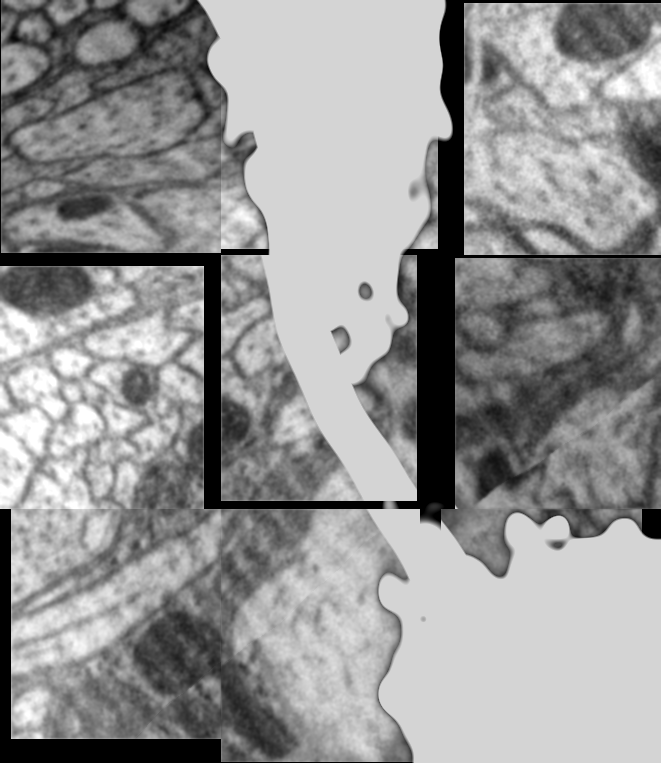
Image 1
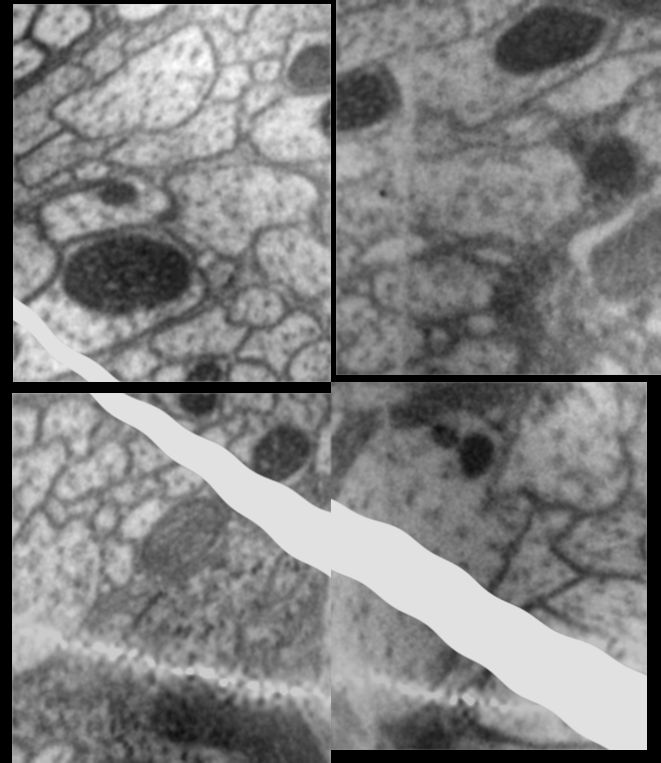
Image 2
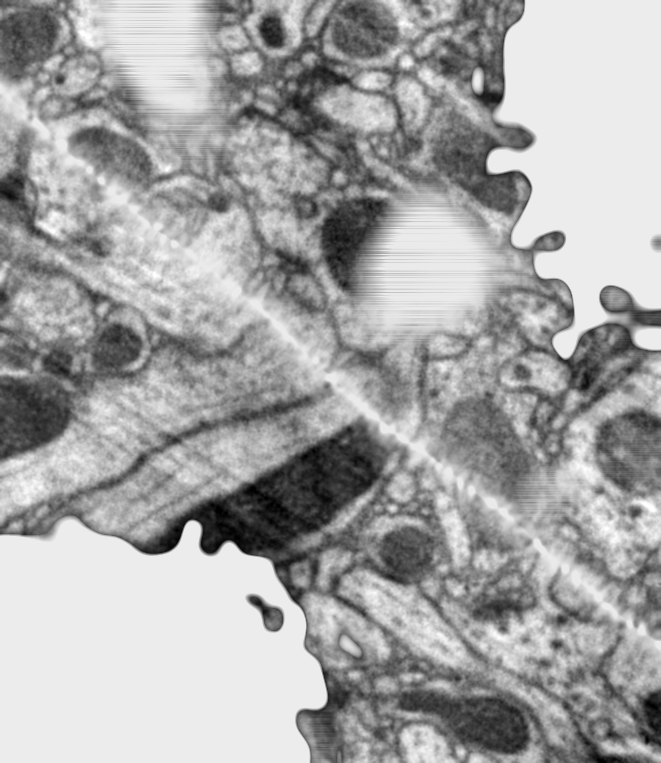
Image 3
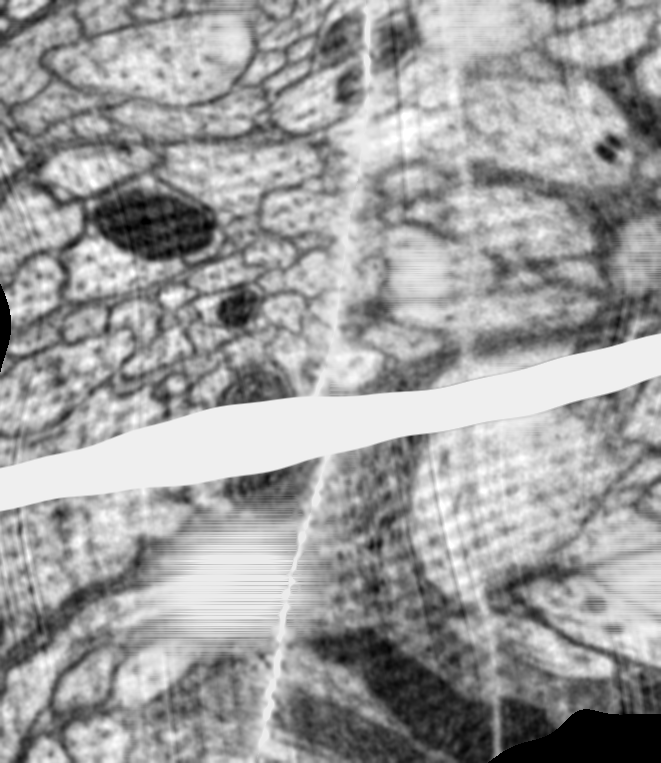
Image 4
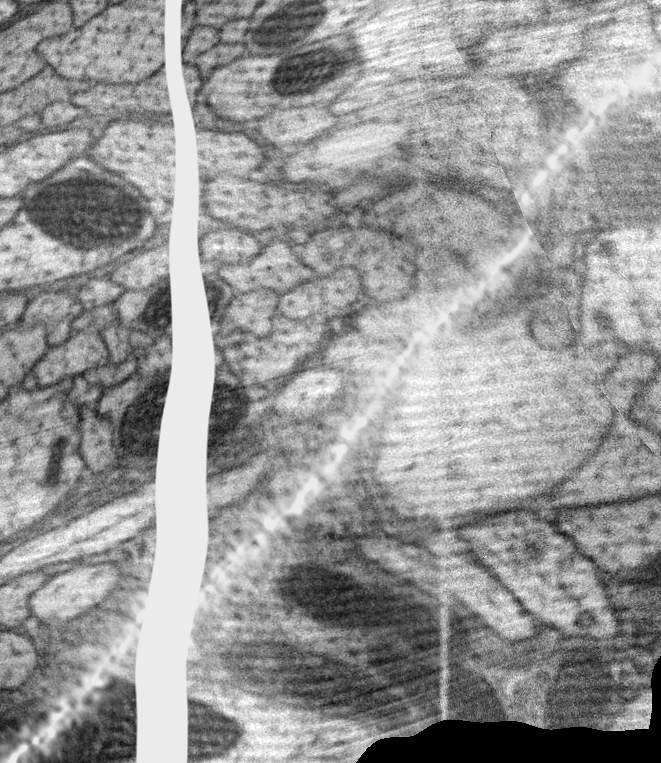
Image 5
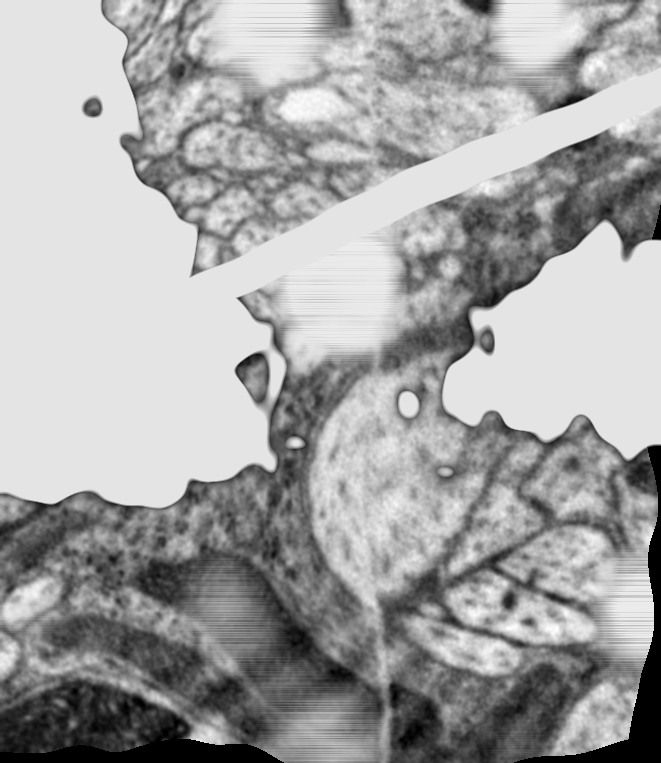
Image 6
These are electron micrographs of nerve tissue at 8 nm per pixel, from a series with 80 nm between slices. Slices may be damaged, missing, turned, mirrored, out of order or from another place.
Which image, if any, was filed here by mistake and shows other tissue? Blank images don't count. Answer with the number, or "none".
3

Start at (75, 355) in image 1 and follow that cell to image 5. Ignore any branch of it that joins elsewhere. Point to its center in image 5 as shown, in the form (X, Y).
(96, 294)

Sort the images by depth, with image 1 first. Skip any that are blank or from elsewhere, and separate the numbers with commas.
1, 2, 6, 4, 5

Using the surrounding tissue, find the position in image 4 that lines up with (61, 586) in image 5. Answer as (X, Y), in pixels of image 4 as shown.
(164, 651)

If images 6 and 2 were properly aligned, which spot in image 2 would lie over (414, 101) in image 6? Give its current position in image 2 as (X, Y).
(446, 175)

